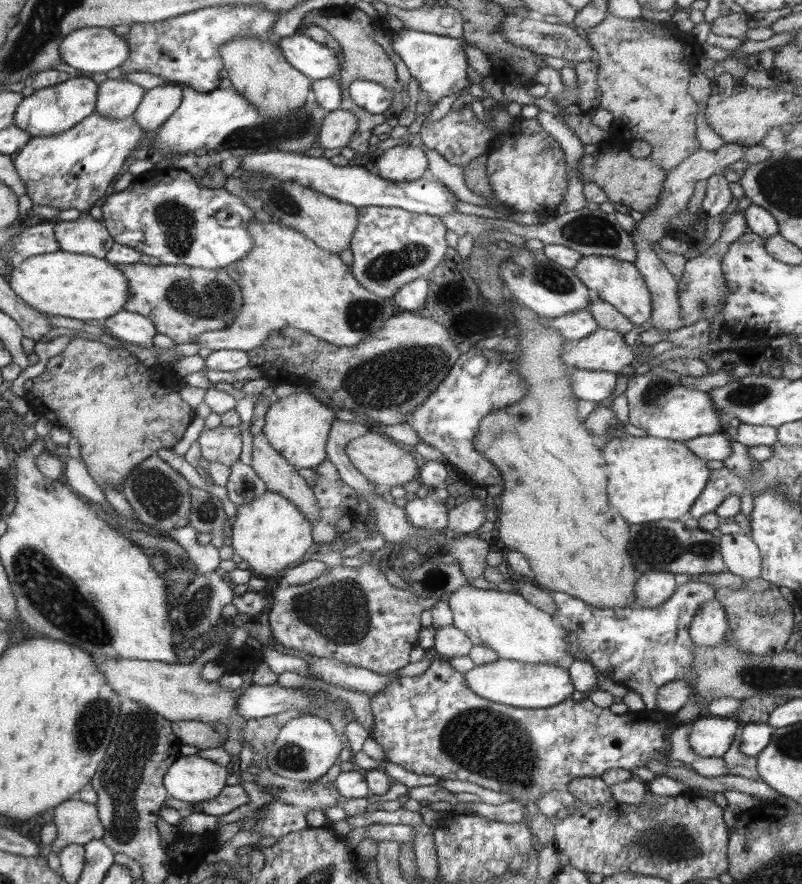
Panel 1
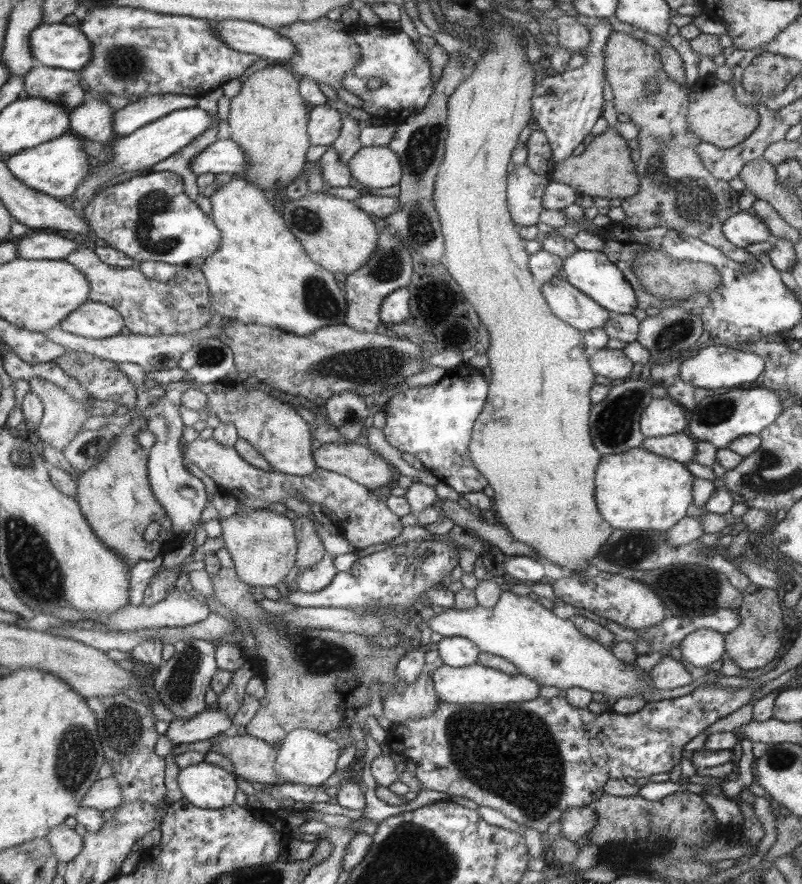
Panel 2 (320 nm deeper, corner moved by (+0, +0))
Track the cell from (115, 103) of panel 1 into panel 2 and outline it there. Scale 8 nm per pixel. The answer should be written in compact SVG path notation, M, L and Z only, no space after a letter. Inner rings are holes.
M87 95L76 109L69 111L71 117L71 132L82 135L92 142L108 142L116 136L113 126L116 110L102 98Z

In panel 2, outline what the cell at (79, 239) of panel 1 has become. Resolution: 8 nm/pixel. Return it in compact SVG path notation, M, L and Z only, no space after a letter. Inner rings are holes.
M36 232L25 235L17 239L21 258L24 259L66 259L68 254L81 246L58 234L48 234L47 232Z

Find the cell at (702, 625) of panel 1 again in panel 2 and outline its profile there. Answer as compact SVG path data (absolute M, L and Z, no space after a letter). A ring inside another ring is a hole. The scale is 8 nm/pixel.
M710 628L691 632L679 644L683 660L698 668L717 667L725 654L725 635Z

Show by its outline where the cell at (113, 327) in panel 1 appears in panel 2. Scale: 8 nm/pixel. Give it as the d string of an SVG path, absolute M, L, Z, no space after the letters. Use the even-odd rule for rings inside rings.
M87 302L70 313L60 327L64 332L84 338L104 339L118 336L124 328L122 314L102 302Z

